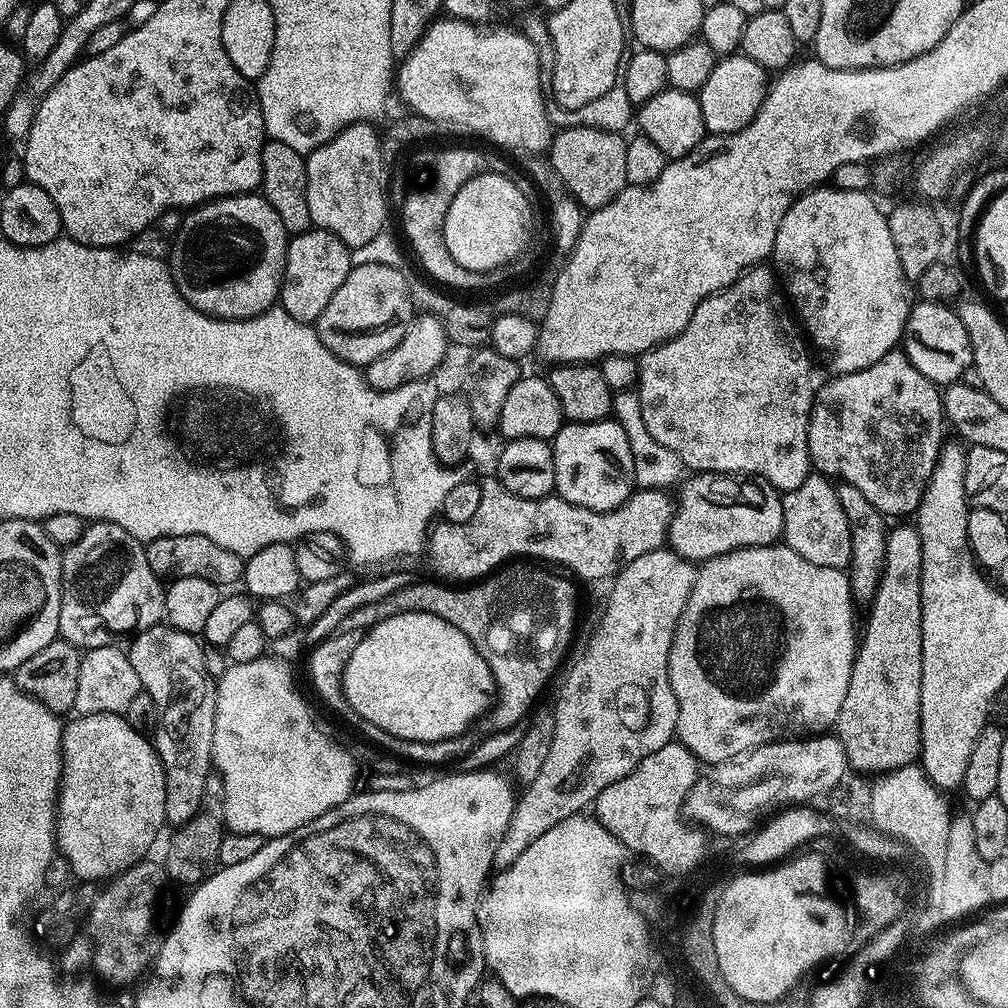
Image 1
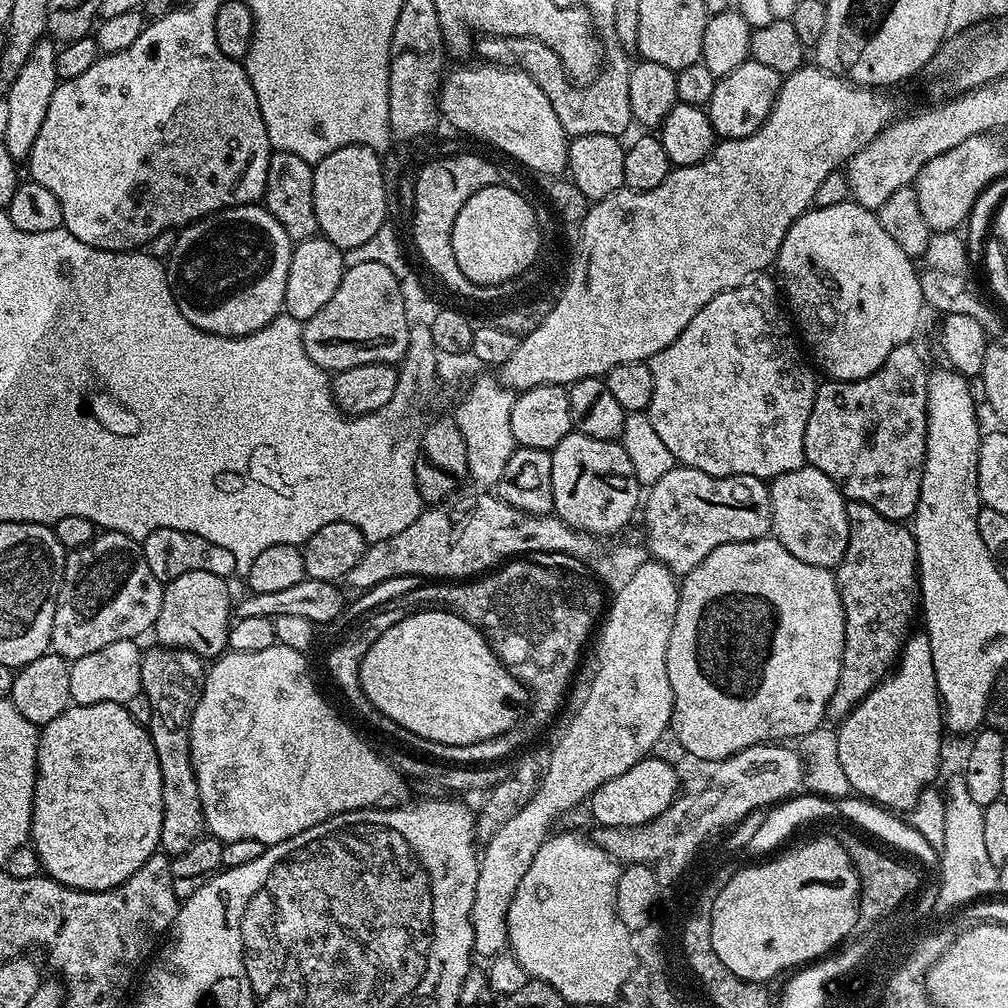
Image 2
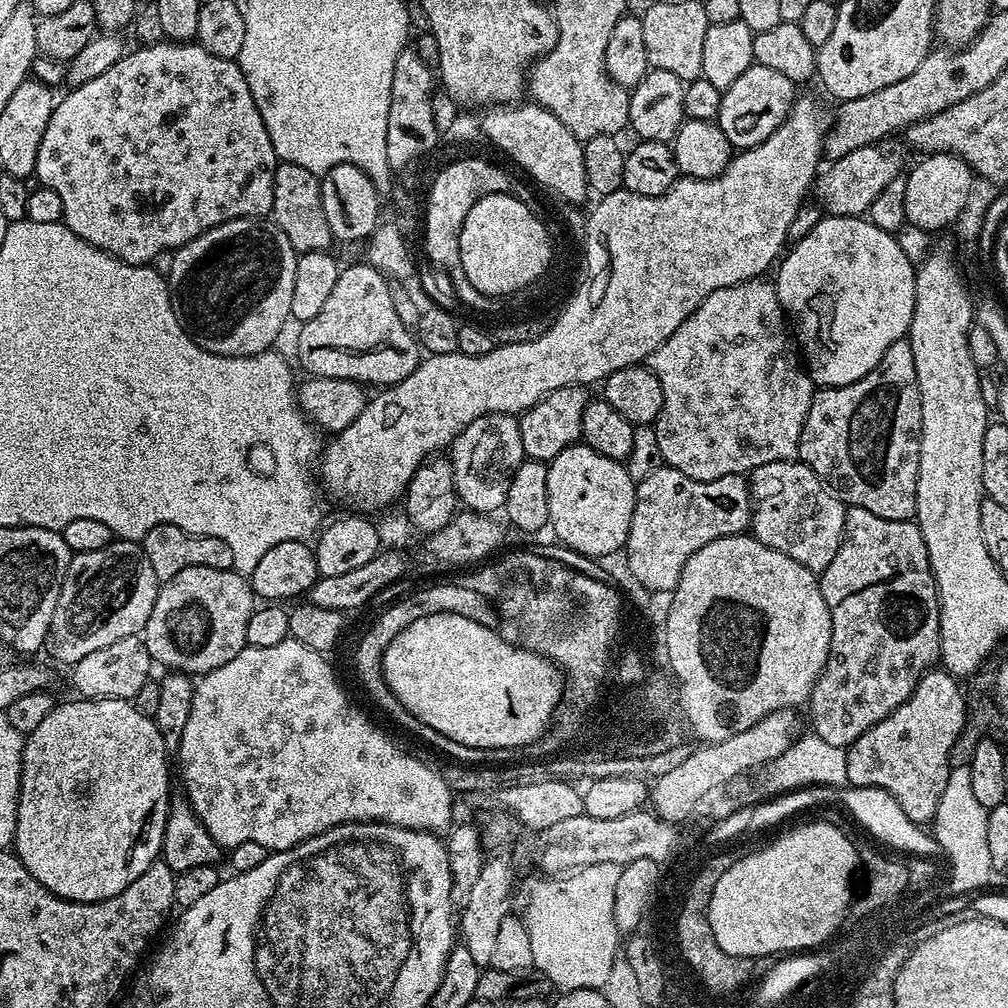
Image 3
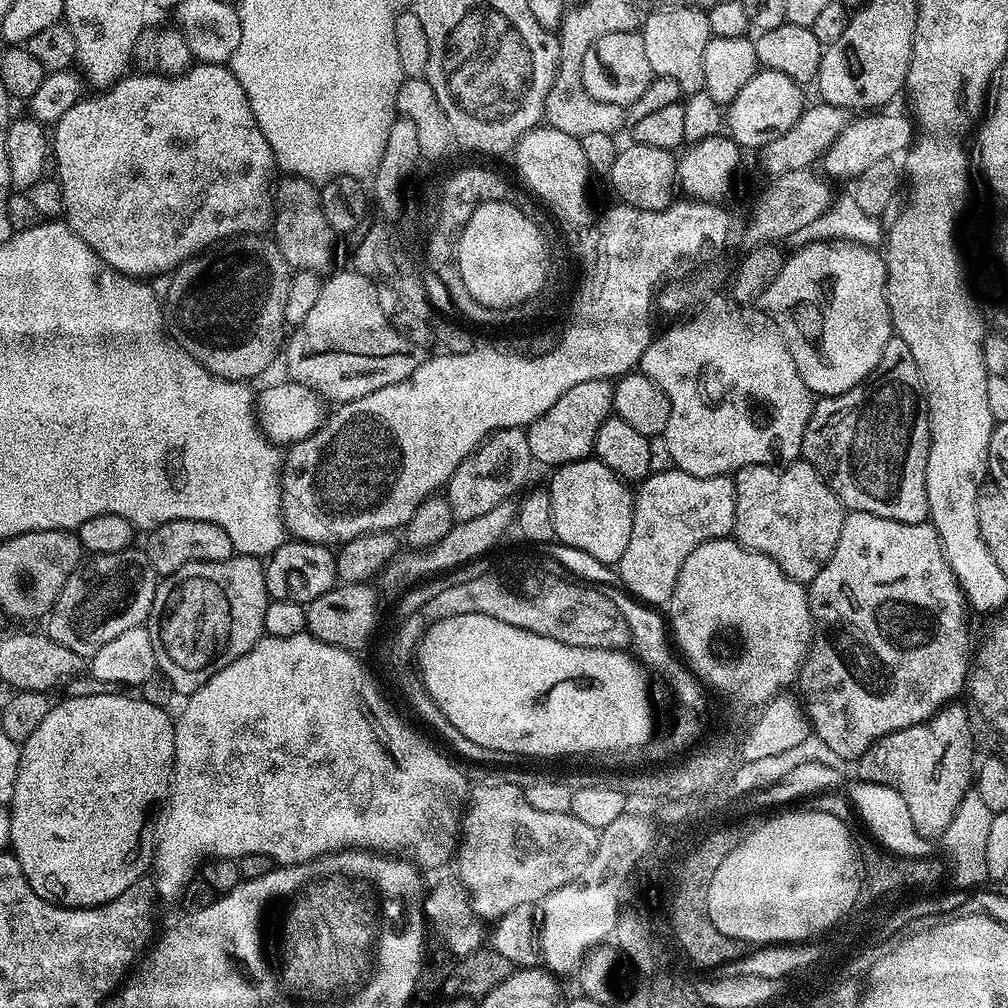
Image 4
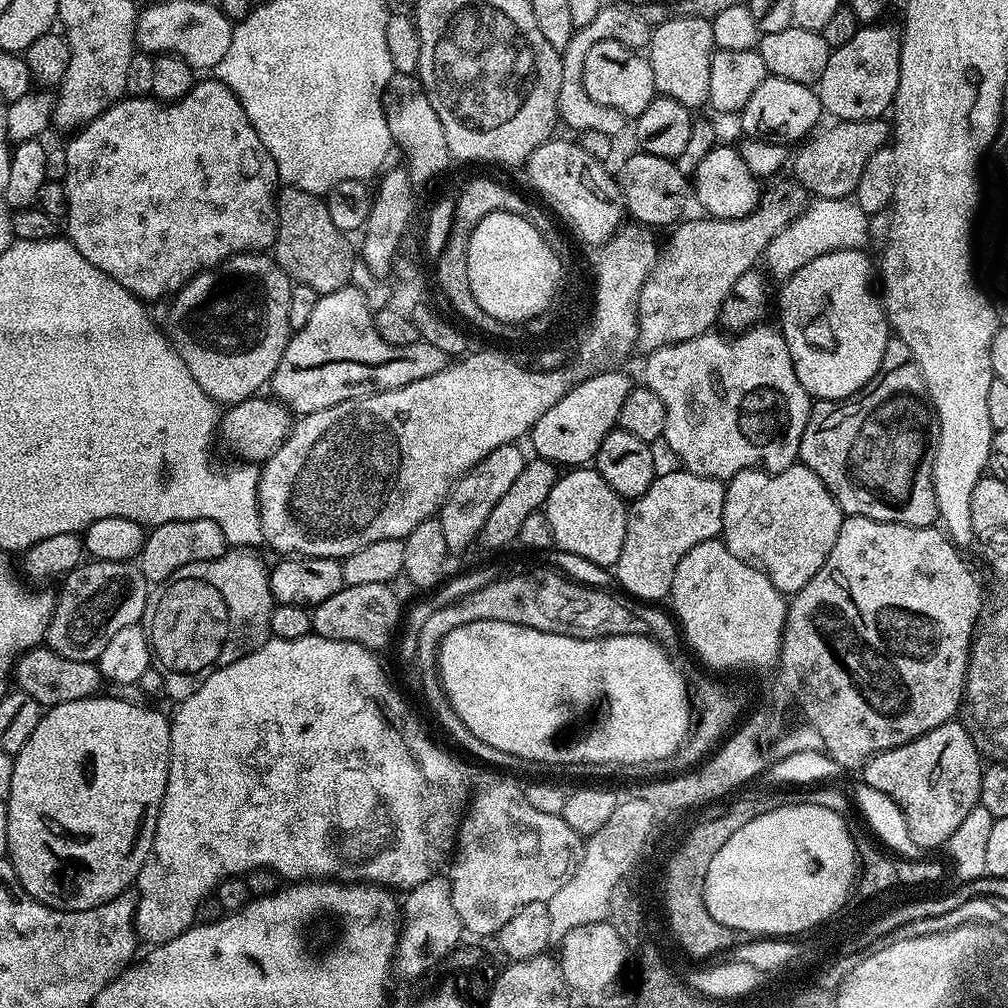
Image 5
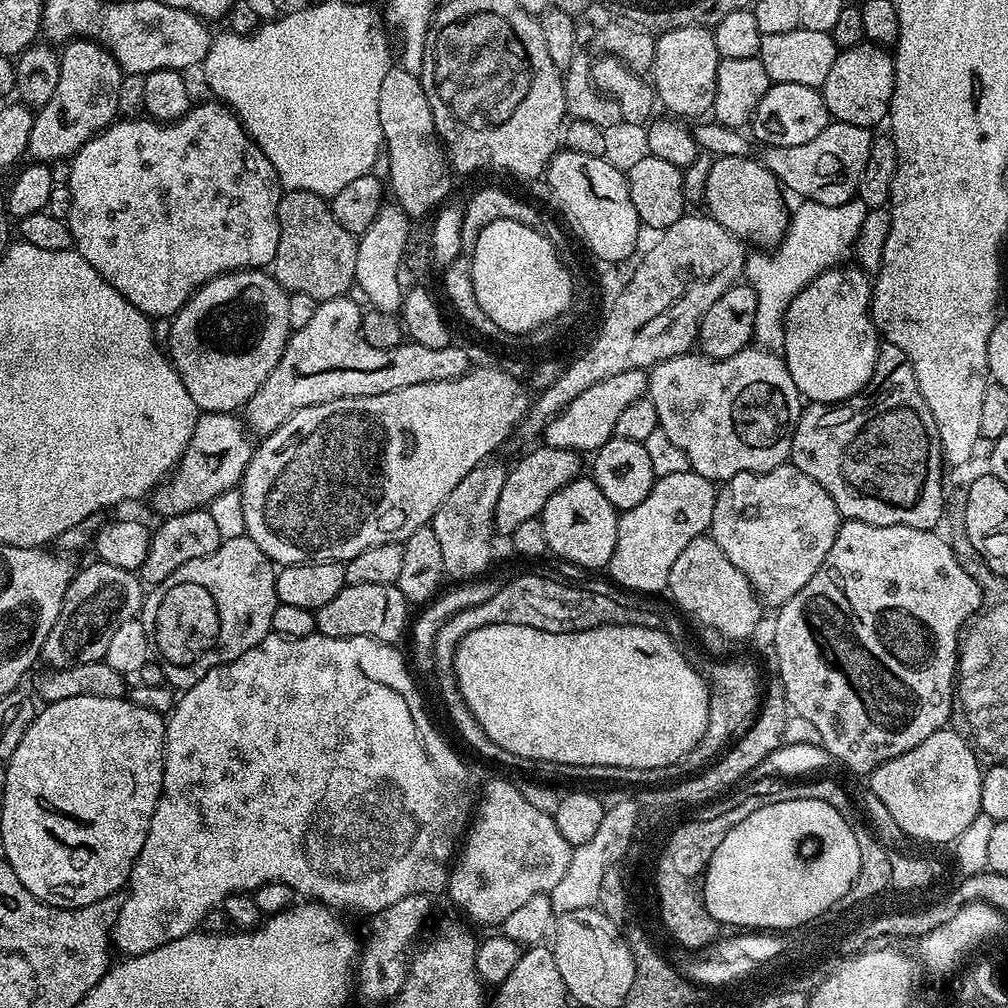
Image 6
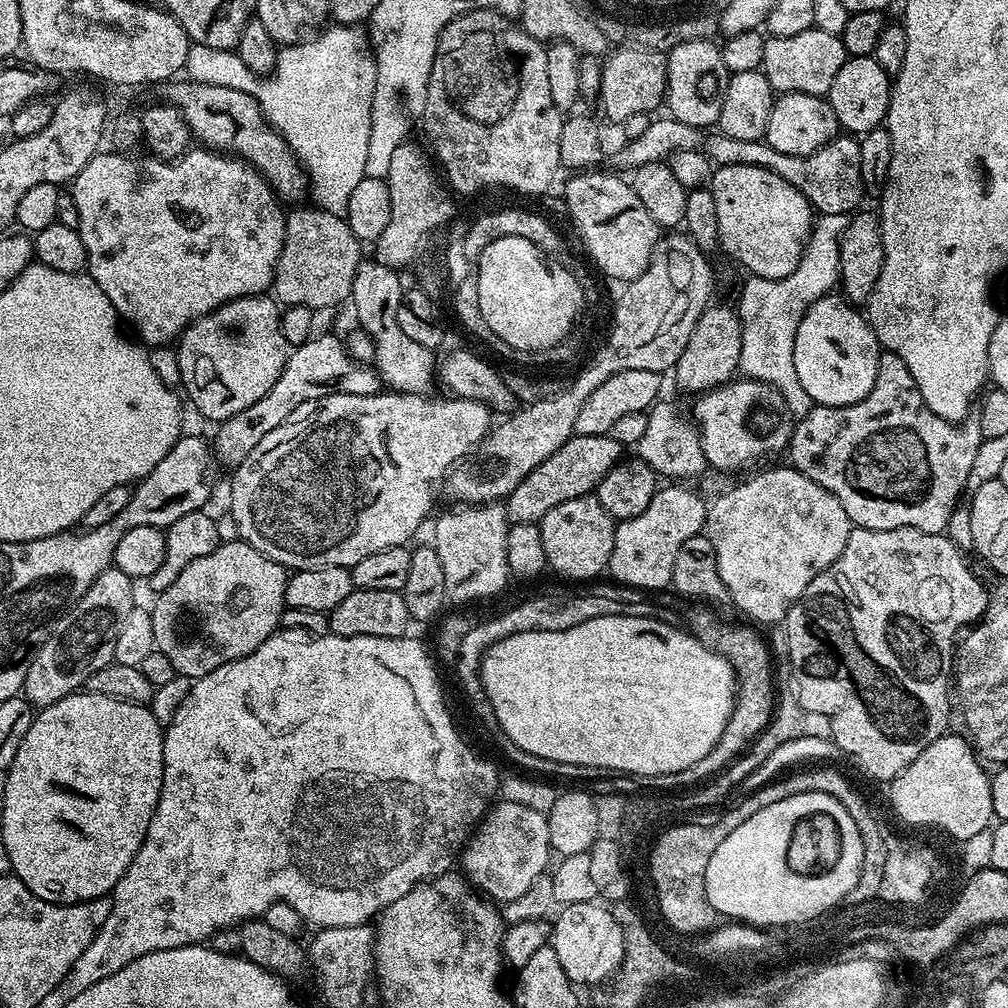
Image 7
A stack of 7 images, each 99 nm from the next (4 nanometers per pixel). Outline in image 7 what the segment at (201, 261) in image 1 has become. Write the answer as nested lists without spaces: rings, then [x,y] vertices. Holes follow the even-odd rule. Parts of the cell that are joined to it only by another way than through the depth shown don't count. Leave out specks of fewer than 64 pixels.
[[[271,295],[243,296],[199,316],[180,333],[175,349],[180,384],[206,419],[223,422],[242,414],[278,382],[290,351],[282,334],[281,311]]]

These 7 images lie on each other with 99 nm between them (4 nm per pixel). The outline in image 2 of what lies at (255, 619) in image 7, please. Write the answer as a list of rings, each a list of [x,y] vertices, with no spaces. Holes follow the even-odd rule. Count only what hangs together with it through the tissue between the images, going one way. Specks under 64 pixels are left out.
[[[190,570],[182,578],[174,578],[164,585],[162,610],[154,625],[155,643],[165,648],[181,648],[201,658],[219,658],[228,648],[228,630],[234,619],[234,599],[228,589],[229,581],[218,574],[206,574],[206,570]]]

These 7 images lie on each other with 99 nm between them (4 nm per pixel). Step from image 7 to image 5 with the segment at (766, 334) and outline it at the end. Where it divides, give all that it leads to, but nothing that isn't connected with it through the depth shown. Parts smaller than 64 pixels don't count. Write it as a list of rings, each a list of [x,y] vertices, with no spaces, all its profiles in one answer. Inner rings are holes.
[[[817,199],[808,211],[795,220],[770,242],[766,253],[767,269],[773,277],[787,278],[793,276],[806,262],[814,262],[822,254],[830,254],[843,248],[867,249],[872,235],[870,217],[856,204],[855,199],[843,200]]]

